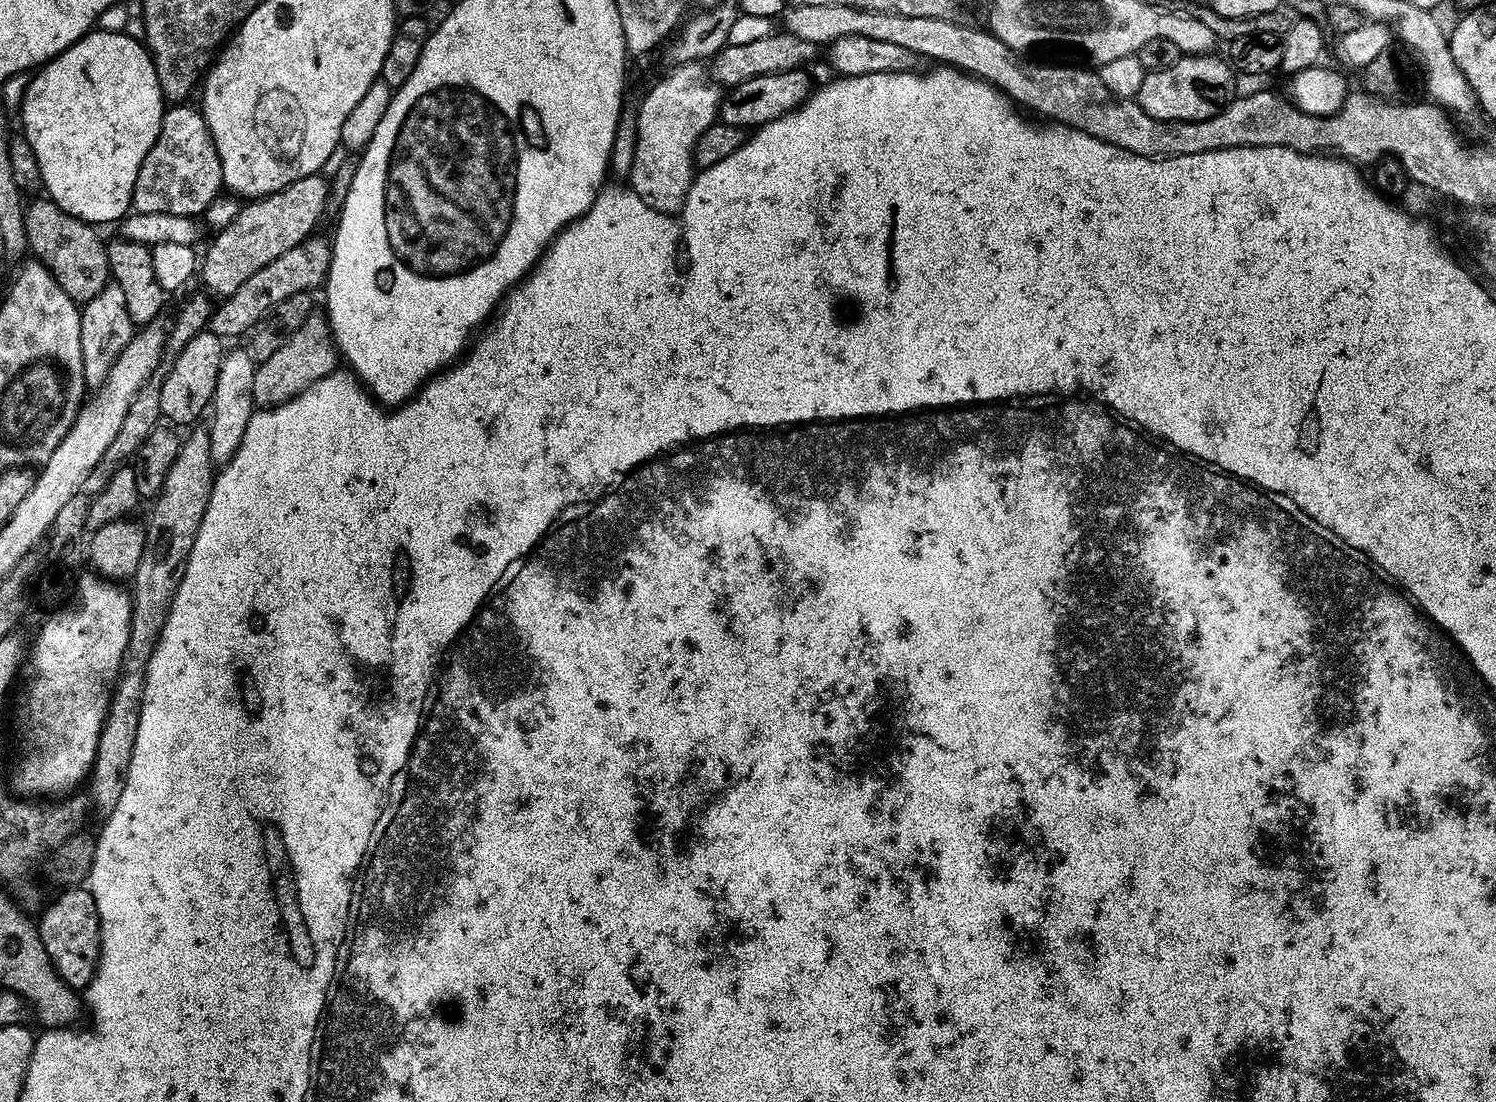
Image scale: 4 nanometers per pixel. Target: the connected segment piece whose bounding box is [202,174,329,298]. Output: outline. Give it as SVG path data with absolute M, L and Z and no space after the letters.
M317 174L307 176L282 190L278 190L269 196L262 196L259 200L253 200L245 203L241 207L240 213L225 228L217 231L212 240L212 245L208 248L208 253L202 256L202 276L204 272L203 287L207 289L213 297L223 298L234 294L250 274L262 270L266 262L274 262L286 250L298 246L302 241L308 239L317 231L316 223L326 216L328 207L329 181L323 175Z

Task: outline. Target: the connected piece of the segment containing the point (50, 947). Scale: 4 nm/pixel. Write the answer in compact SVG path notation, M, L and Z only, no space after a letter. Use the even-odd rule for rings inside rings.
M68 886L61 892L64 893L54 897L38 919L42 946L60 977L70 987L84 990L96 973L96 961L100 957L100 919L87 887Z

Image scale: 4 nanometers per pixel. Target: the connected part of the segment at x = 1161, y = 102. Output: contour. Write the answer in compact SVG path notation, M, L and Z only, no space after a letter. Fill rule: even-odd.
M1216 54L1202 56L1181 55L1161 72L1149 71L1142 82L1142 90L1134 98L1150 118L1198 122L1212 119L1227 107L1236 91L1237 77L1227 59L1219 60Z

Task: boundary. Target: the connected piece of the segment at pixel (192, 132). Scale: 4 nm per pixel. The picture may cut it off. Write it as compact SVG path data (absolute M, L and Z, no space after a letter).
M185 102L165 107L158 138L154 146L150 146L150 154L142 158L138 182L134 182L132 208L135 211L196 218L207 213L216 196L221 195L224 179L218 150L204 121L203 111L190 105Z

